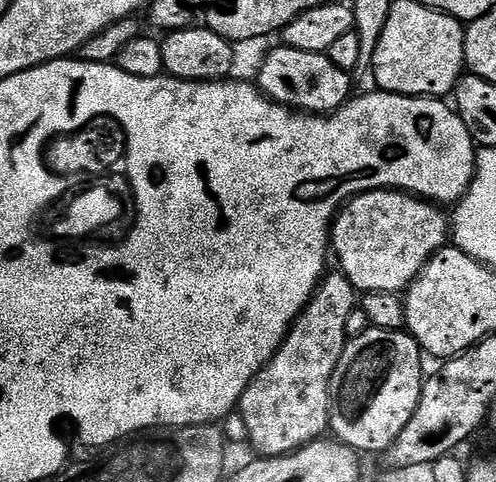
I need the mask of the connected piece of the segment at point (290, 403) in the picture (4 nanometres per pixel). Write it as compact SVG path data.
M340 270L330 271L317 286L309 304L301 311L301 315L293 321L292 328L285 335L277 353L261 367L261 373L247 386L241 395L239 413L245 423L248 443L258 457L286 456L296 448L302 448L312 440L322 439L330 431L329 427L329 387L335 374L335 366L339 366L339 358L343 354L347 337L344 327L351 312L358 307L358 293L351 282Z

